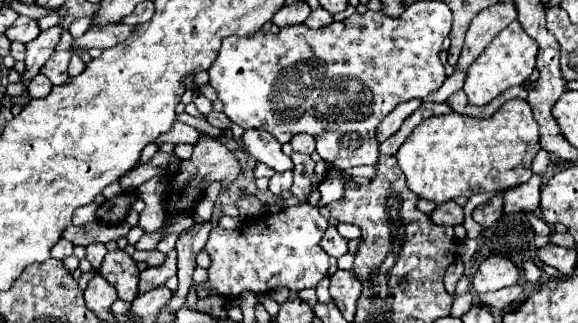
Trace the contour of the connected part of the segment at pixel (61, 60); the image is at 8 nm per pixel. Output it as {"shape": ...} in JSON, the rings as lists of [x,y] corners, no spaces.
{"shape":[[[70,50],[64,52],[54,52],[52,58],[44,64],[44,68],[40,70],[40,74],[44,74],[46,78],[50,78],[52,84],[64,84],[68,80],[68,62],[72,58]]]}

